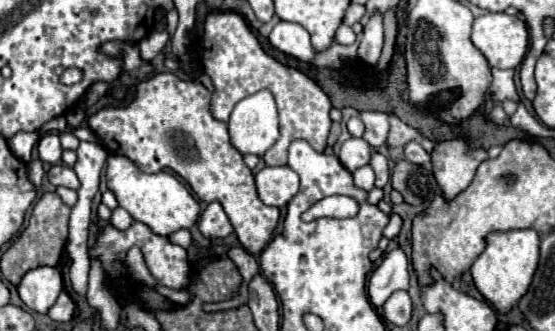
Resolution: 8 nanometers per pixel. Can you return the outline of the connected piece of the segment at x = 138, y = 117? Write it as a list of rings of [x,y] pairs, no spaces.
[[[155,72],[141,78],[133,86],[133,98],[121,106],[103,106],[87,118],[87,126],[99,138],[107,154],[127,156],[143,172],[159,172],[171,168],[197,194],[199,200],[211,204],[217,200],[231,220],[241,246],[259,254],[273,238],[279,222],[279,208],[259,200],[253,172],[243,162],[227,134],[227,124],[211,116],[211,92],[197,80],[183,80],[171,72]]]

